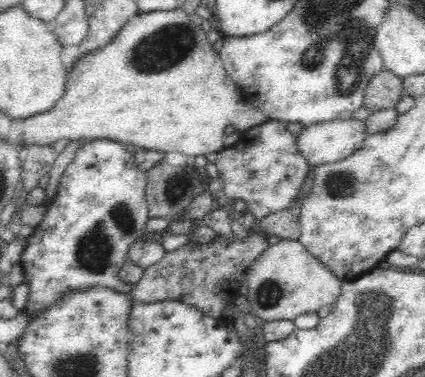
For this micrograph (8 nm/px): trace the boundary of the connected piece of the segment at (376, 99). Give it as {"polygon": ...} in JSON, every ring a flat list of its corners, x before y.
{"polygon":[[381,70,371,79,364,91,363,107,369,111,393,109,403,94,402,79,391,74,389,70]]}

